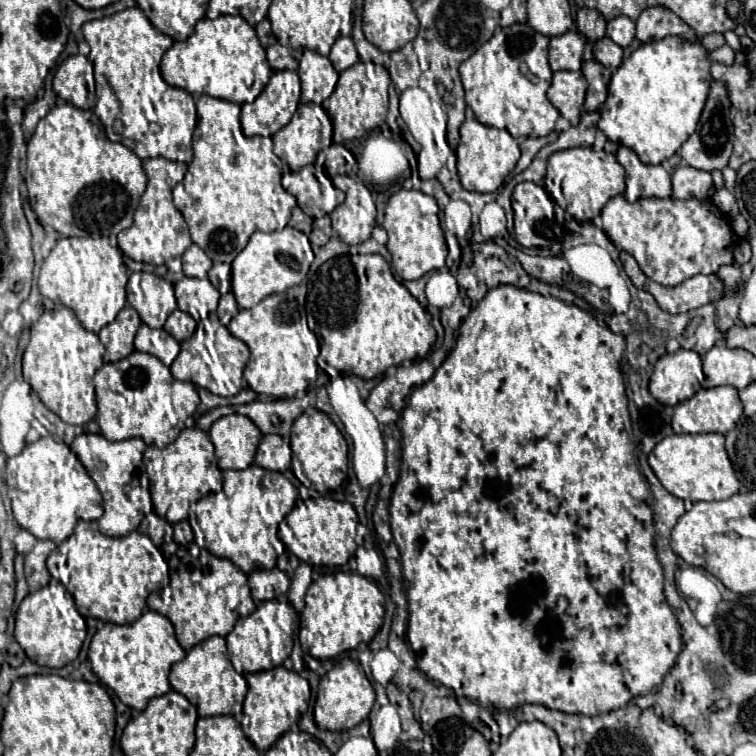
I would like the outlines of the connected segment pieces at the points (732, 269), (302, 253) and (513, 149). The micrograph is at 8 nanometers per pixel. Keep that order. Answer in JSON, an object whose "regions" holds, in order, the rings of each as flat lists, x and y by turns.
{"regions":[[[726,265,718,271,718,277,722,279,724,287,730,291,736,291,740,285,740,267,738,265]],[[287,225,282,231,262,233,256,231,248,245,236,255,232,261,232,293,240,309,254,307,264,297,272,293,282,293,294,285,298,285,314,260,314,253,309,241,301,231]],[[472,119,472,121,464,121,460,127,456,157,458,177,464,189,478,191,478,193,494,193,504,183,506,175,516,167,520,159,520,147,506,129,488,127]]]}

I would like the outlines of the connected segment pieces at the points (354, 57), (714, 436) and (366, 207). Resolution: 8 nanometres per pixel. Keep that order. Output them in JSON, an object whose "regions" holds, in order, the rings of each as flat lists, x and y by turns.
{"regions":[[[342,37,338,39,338,43,334,43,328,59,334,63,334,69,340,73,348,67,352,67,354,63,358,63,358,51,354,47,352,37]],[[720,433,668,435,650,451,648,463,668,493,694,503,728,499,740,489,736,471,726,455,724,435]],[[338,175,332,183,346,193,344,203,330,213,334,233,348,245,364,243,376,225,376,205,370,191,362,181,354,181,348,175]]]}

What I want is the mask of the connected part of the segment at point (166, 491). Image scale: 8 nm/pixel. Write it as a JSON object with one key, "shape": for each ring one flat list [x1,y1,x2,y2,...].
{"shape":[[186,427,184,431,180,431,178,439,164,449,148,447,144,451,143,463,150,481,154,511,170,523,186,519,192,501,198,501,208,493,222,490,222,471,214,456,214,445,208,433,200,431,198,427]]}

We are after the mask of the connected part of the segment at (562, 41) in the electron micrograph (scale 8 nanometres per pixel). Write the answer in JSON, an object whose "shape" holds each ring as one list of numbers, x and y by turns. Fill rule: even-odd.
{"shape":[[566,31,564,35,552,37,548,53,552,71,562,71,562,69,578,71,582,65,582,51,584,51,584,41,576,31]]}

